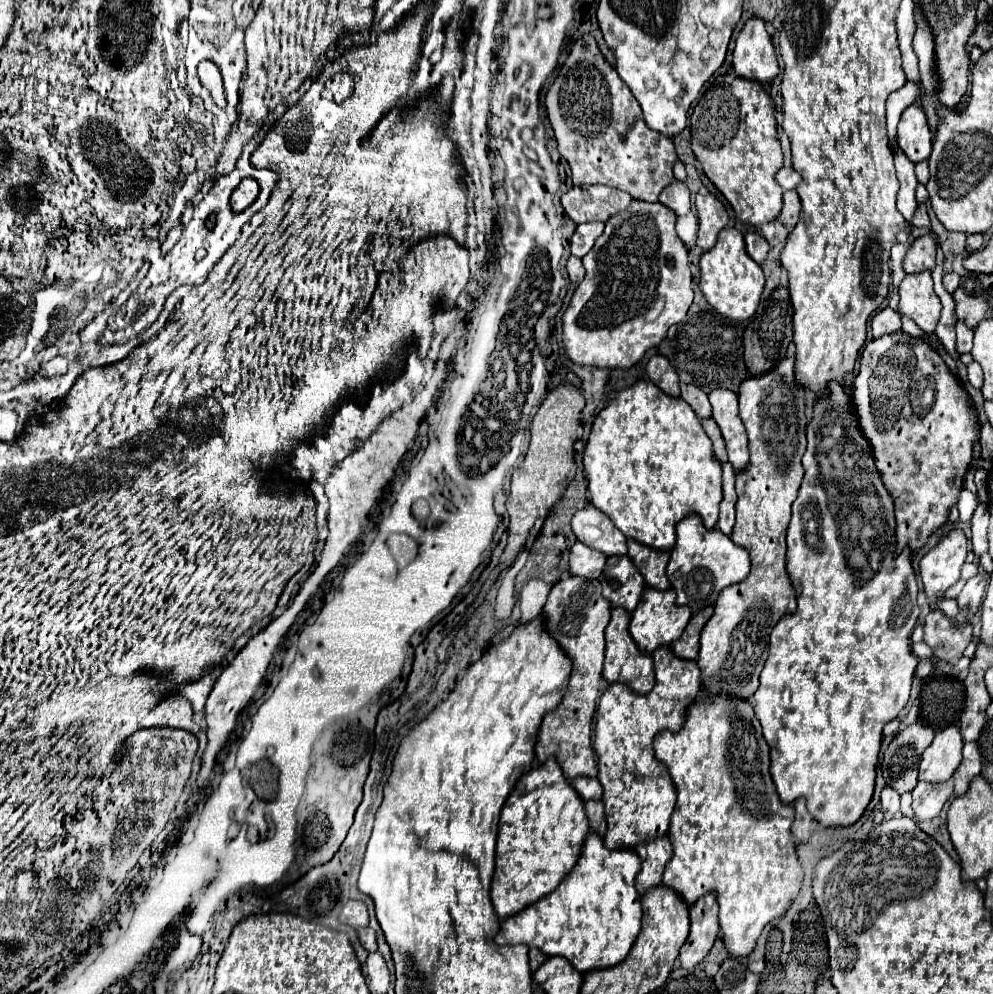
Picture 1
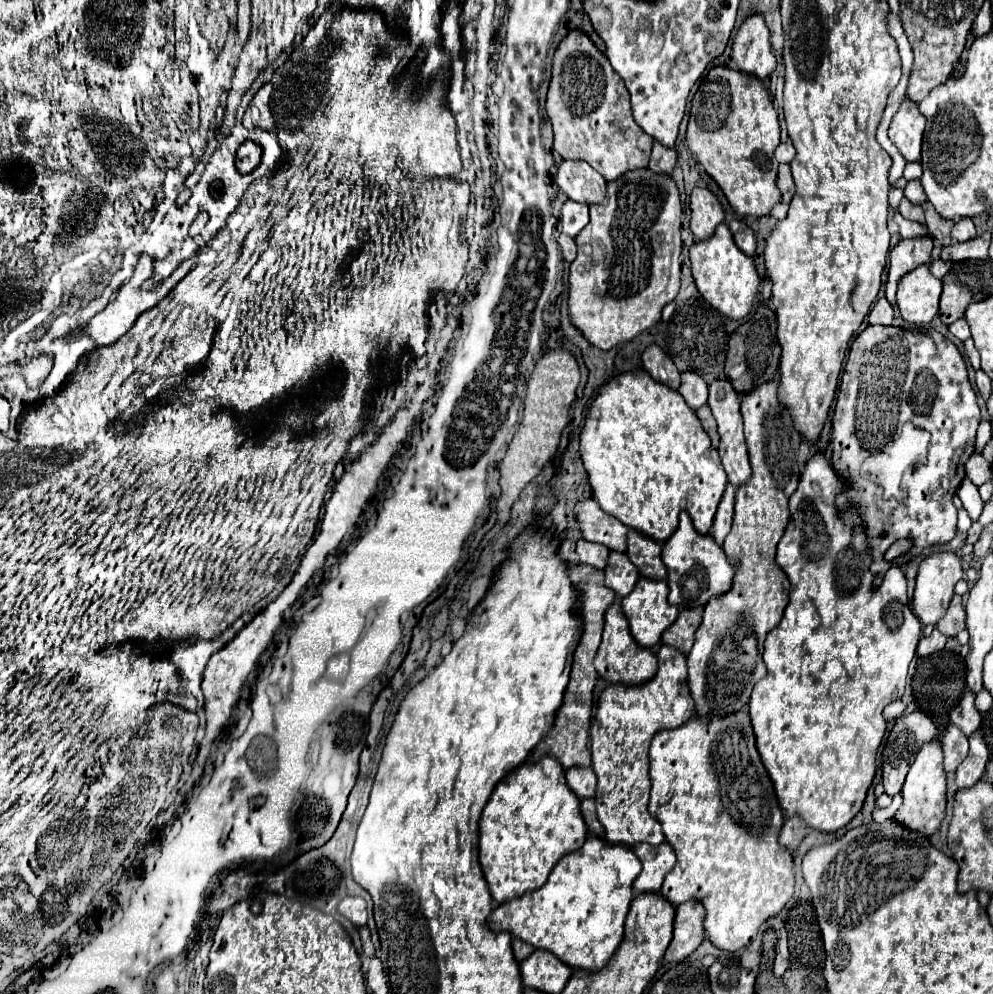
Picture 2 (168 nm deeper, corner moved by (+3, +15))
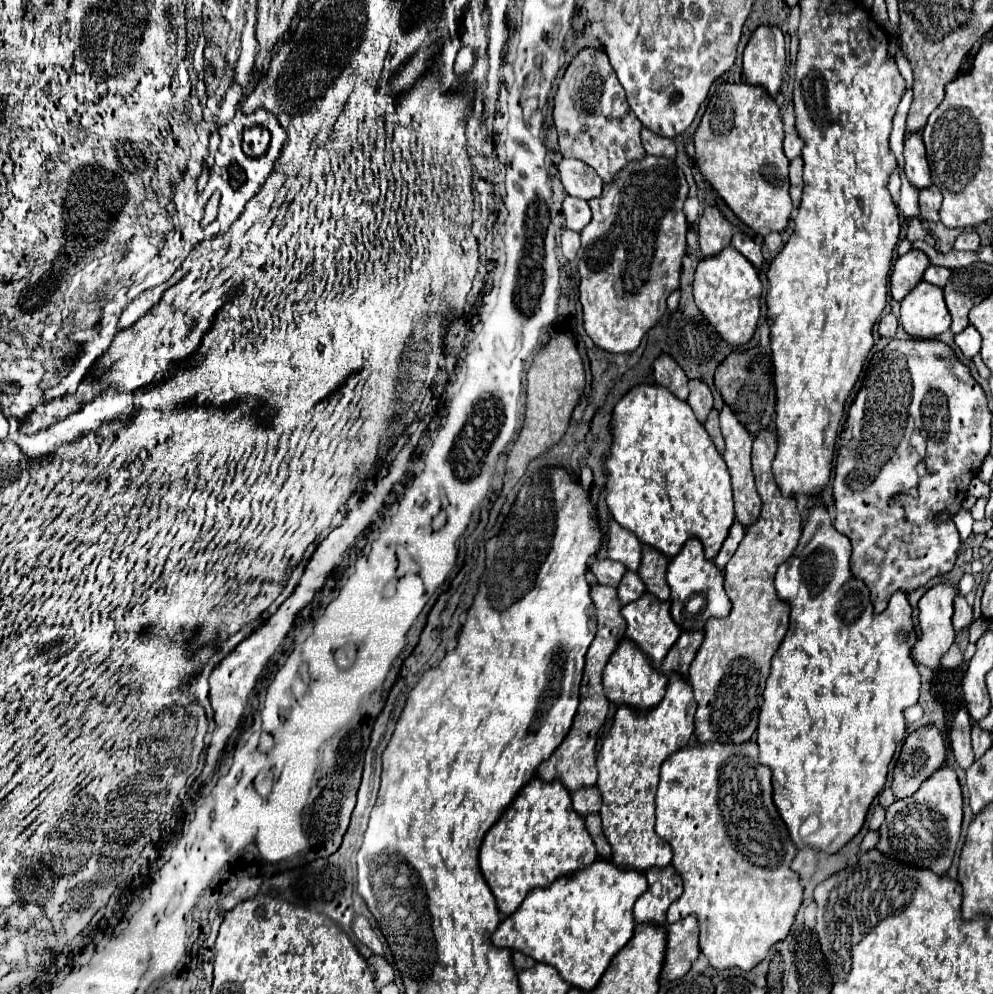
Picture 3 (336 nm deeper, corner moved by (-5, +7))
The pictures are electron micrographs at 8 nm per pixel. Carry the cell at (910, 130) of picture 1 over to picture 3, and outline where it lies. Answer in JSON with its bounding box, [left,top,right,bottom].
[904,132,932,188]

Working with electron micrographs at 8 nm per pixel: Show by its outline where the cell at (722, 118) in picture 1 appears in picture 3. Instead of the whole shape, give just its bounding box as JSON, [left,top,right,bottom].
[694,82,792,236]

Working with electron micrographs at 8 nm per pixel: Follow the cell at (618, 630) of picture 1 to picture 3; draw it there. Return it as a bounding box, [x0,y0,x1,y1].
[604,638,668,708]

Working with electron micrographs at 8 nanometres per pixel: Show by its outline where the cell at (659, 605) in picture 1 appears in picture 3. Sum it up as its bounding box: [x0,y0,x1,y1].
[622,592,680,666]

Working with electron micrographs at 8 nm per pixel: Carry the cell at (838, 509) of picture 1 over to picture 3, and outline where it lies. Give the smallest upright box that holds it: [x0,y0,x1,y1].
[756,504,920,854]

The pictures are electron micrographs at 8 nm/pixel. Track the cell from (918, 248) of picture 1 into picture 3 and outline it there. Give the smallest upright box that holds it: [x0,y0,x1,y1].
[890,250,930,300]

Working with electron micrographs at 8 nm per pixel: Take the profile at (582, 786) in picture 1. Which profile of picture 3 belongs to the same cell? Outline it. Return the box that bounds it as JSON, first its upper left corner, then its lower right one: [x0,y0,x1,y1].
[572,786,602,816]

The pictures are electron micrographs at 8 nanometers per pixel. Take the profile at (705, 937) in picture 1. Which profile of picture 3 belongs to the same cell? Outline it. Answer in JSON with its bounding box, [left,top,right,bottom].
[662,916,700,978]

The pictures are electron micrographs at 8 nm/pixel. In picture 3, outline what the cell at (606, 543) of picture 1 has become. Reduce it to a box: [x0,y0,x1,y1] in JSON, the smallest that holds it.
[606,520,640,572]

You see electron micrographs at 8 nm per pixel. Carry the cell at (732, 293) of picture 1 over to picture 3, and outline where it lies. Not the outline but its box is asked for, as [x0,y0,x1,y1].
[694,246,762,344]

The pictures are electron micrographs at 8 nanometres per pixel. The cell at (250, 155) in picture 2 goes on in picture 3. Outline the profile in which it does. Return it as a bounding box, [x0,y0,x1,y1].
[242,128,270,158]

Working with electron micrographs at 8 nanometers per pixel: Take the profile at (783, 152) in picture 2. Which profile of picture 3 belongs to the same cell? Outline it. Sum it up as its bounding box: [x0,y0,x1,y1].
[784,132,804,160]

